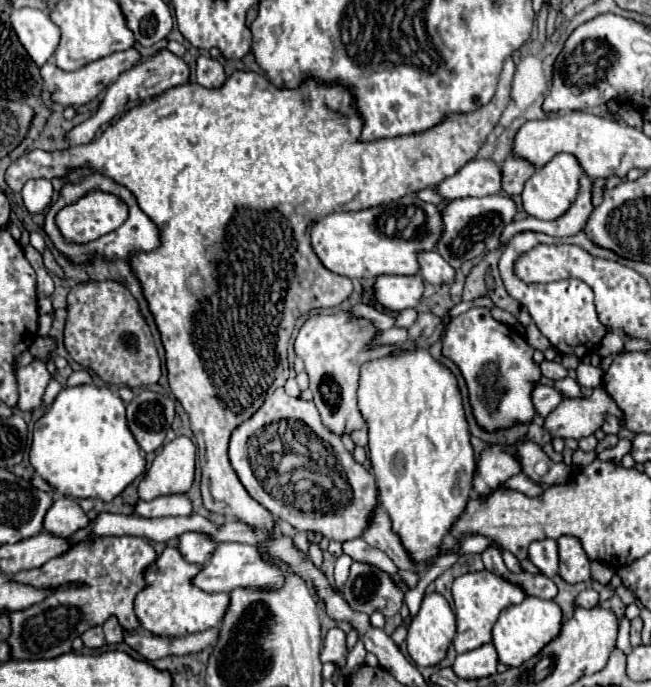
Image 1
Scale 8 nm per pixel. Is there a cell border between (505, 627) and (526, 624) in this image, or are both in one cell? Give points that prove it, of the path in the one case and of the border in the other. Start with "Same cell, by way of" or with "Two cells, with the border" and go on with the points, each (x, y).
Same cell, by way of (516, 628)

